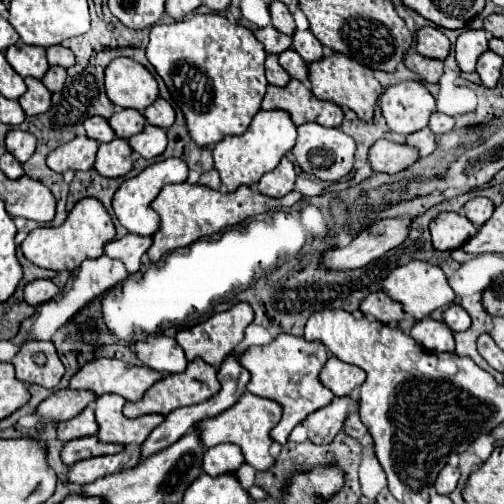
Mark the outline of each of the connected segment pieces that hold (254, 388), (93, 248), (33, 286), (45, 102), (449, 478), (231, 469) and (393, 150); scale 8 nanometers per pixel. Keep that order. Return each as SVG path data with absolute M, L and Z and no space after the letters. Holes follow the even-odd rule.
M278 335L272 343L262 347L250 347L244 355L238 357L238 363L250 373L250 383L246 385L246 389L258 397L266 397L282 405L282 419L270 431L272 441L284 445L290 431L298 423L302 423L310 413L326 407L334 399L334 395L326 391L318 381L318 373L322 371L326 361L328 361L328 351L326 347L322 347L322 343L308 343L294 335ZM294 373L302 375L300 385L292 385L288 381L288 377Z
M80 199L80 203L76 203L76 207L68 213L66 221L60 227L40 227L30 231L20 249L24 257L38 267L52 271L74 271L80 267L82 261L104 255L104 245L114 237L114 223L104 205L96 203L96 199Z
M36 279L32 283L26 285L24 289L24 299L26 303L30 305L42 305L46 301L52 301L58 297L58 287L52 283L52 281L46 281L46 279Z
M26 77L26 87L28 91L18 99L18 103L22 105L26 115L40 115L44 111L50 109L50 91L44 89L42 81Z
M446 465L440 473L438 473L438 479L434 483L436 491L440 495L450 495L454 489L456 489L456 483L460 479L460 469L458 467L452 467L452 465Z
M224 443L224 445L216 445L212 449L206 449L202 469L204 469L204 473L216 477L216 475L224 475L224 473L236 473L242 463L244 463L244 455L242 455L240 447Z
M380 139L378 143L372 145L372 151L368 153L368 157L370 157L370 165L374 171L398 173L418 161L418 149L406 143L400 145L400 143Z

